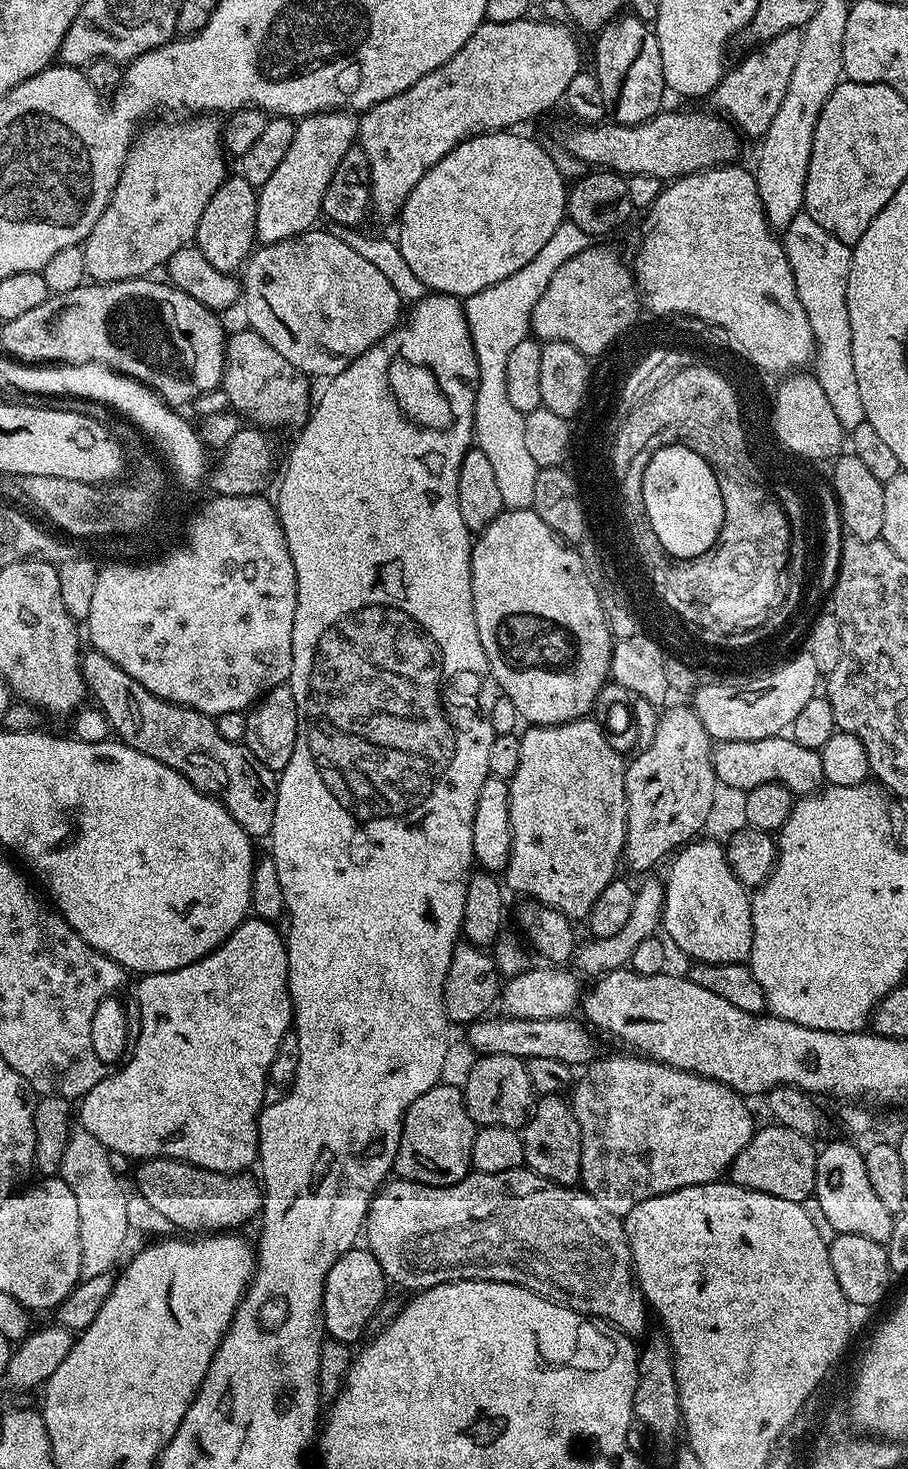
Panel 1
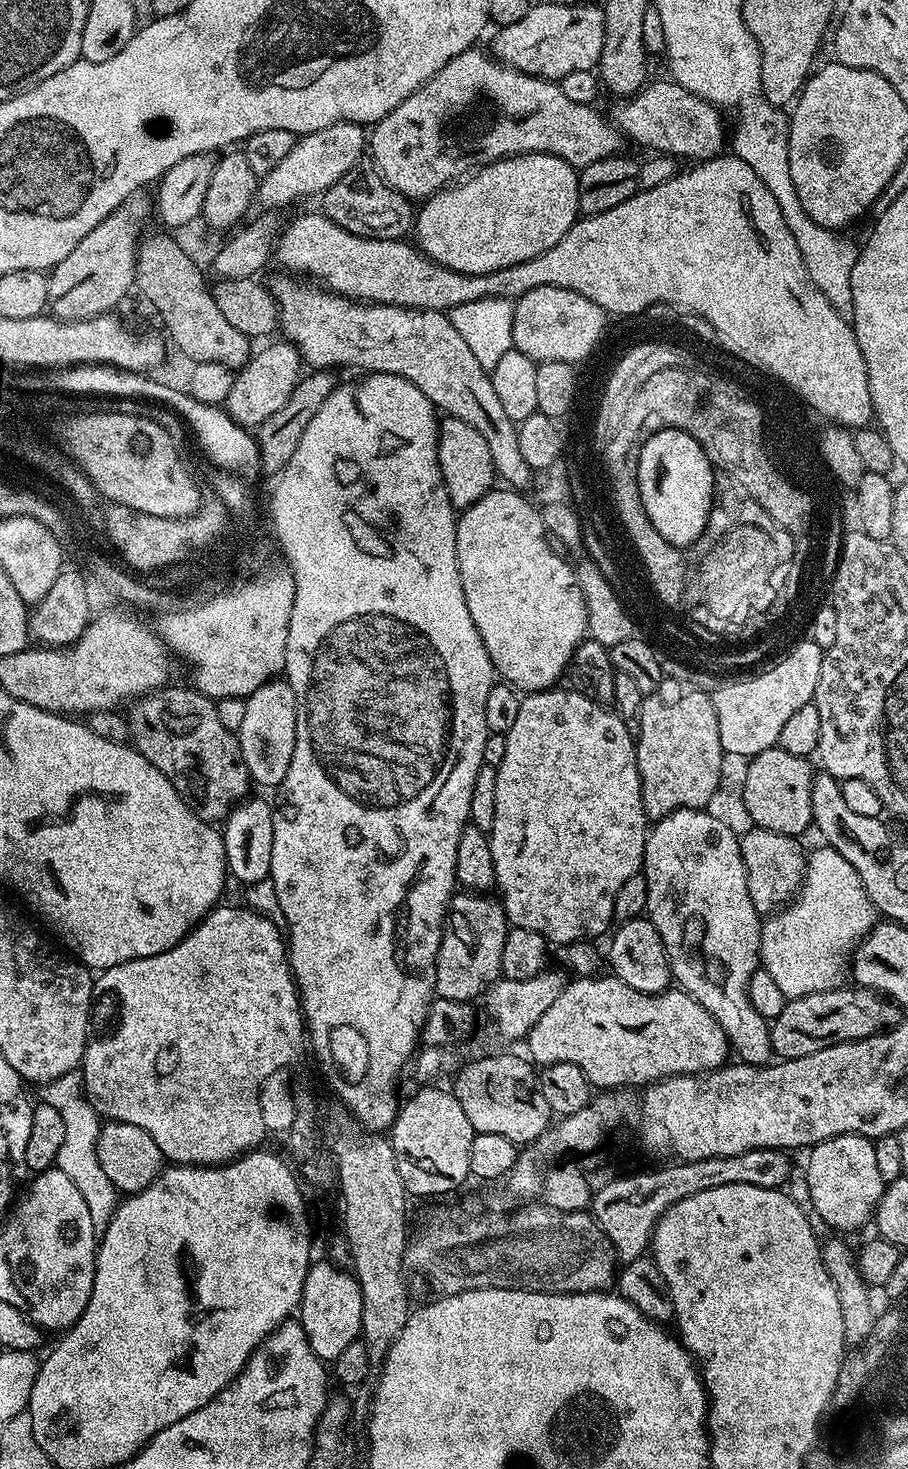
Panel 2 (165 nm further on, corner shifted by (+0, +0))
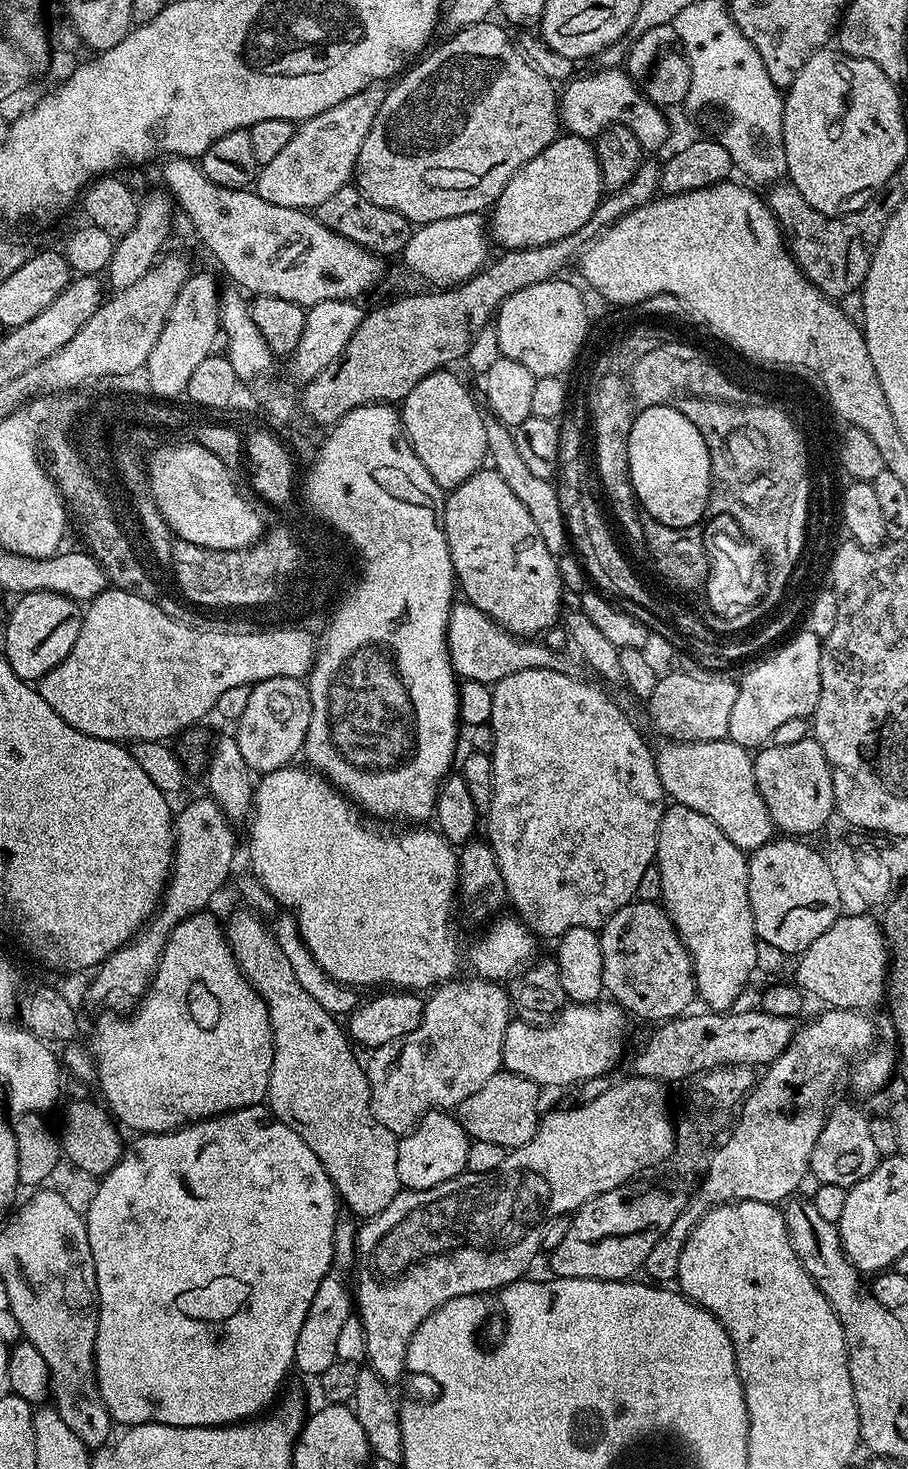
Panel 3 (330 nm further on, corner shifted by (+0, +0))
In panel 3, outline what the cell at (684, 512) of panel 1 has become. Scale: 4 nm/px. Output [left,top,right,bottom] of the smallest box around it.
[628,403,711,530]

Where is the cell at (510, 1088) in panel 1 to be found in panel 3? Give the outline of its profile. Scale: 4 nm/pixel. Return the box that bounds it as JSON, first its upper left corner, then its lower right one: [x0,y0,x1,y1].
[458,1071,542,1150]

